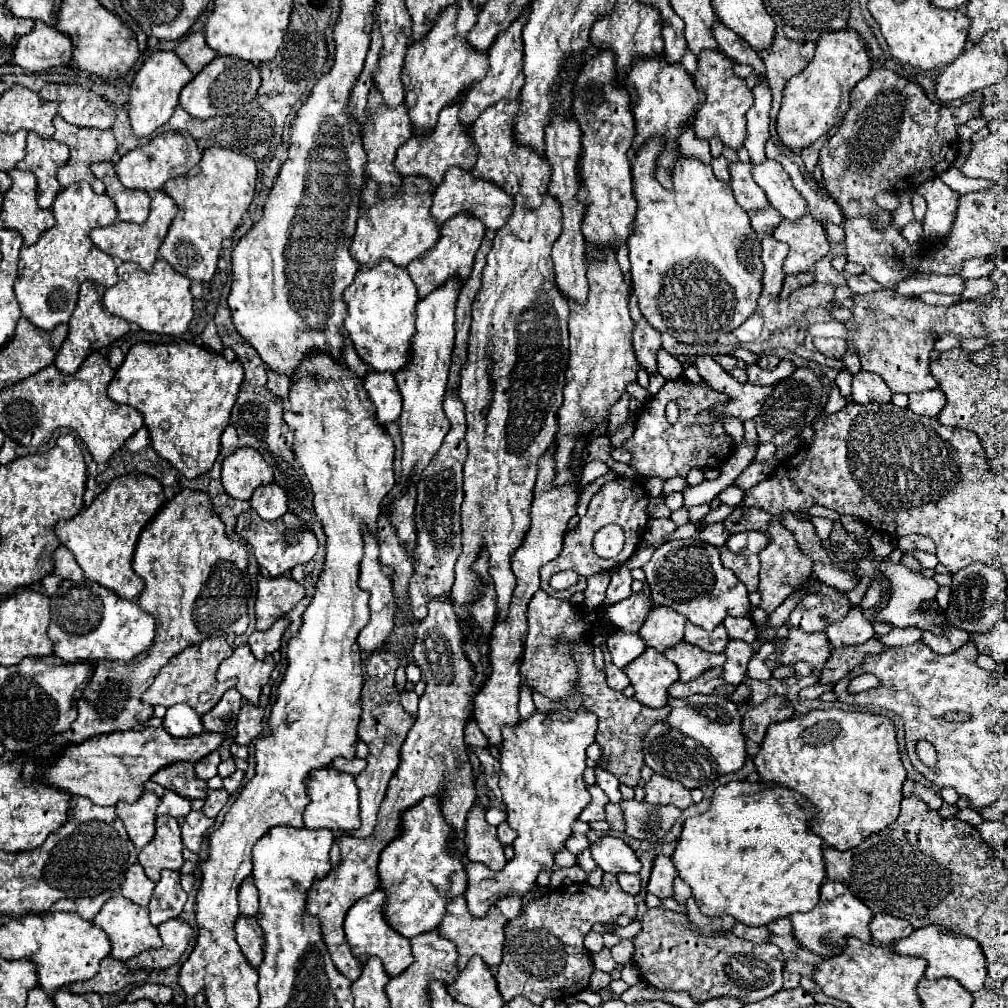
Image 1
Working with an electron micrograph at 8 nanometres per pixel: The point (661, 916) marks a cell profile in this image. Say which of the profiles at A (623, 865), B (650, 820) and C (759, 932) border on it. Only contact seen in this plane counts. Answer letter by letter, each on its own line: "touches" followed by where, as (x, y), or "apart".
A: apart
B: apart
C: touches (746, 939)

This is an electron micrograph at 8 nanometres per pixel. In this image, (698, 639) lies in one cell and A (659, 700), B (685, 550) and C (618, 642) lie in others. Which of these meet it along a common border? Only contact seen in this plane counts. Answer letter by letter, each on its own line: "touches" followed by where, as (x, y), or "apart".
A: apart
B: touches (703, 627)
C: apart

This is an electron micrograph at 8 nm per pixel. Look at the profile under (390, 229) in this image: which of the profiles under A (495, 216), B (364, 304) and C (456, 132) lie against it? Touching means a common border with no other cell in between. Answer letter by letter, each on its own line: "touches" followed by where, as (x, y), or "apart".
A: touches (429, 211)
B: touches (379, 263)
C: touches (423, 177)

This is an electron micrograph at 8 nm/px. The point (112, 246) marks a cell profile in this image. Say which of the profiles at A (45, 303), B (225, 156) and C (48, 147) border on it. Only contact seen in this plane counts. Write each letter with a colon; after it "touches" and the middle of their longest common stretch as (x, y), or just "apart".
A: touches (96, 245)
B: touches (171, 222)
C: apart

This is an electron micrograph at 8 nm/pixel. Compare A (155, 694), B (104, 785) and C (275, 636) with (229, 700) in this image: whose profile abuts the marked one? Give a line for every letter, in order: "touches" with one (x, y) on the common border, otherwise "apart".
A: touches (218, 701)
B: touches (216, 732)
C: apart

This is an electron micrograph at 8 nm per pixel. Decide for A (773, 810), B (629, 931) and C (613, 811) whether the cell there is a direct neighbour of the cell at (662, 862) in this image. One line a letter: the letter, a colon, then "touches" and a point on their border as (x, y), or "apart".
A: touches (674, 865)
B: apart
C: apart

